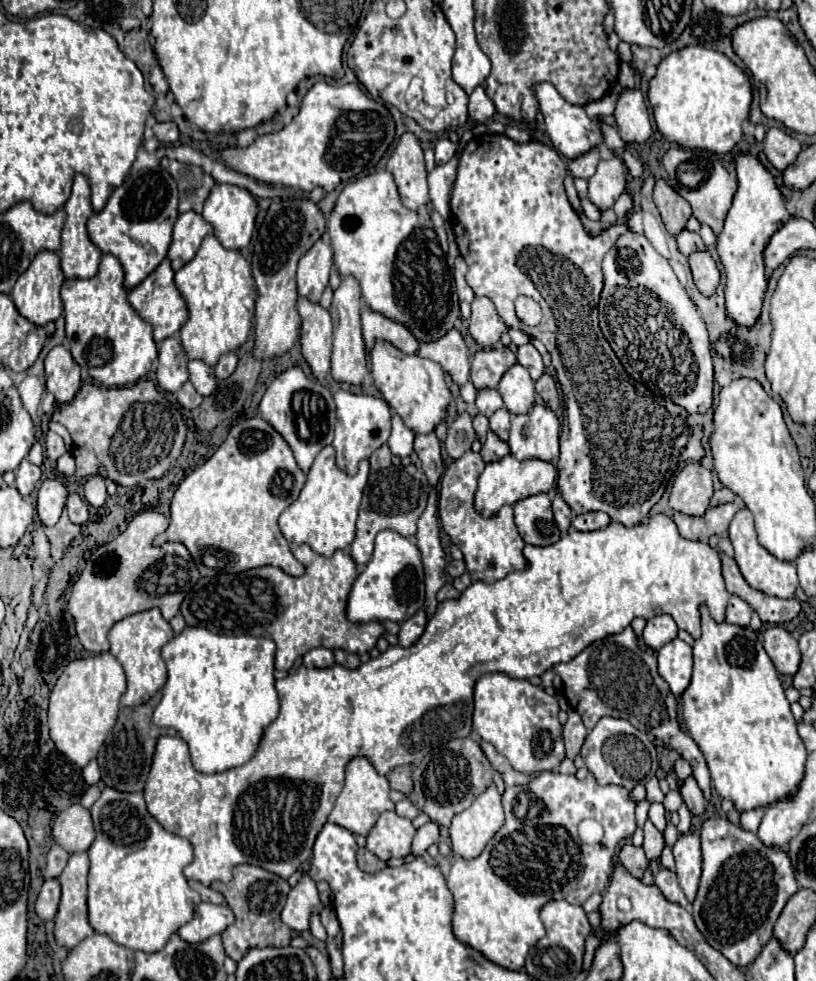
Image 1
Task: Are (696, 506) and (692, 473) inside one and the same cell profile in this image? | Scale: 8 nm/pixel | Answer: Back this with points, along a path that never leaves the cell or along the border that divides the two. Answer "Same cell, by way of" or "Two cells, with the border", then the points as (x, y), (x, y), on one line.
Same cell, by way of (690, 490)

